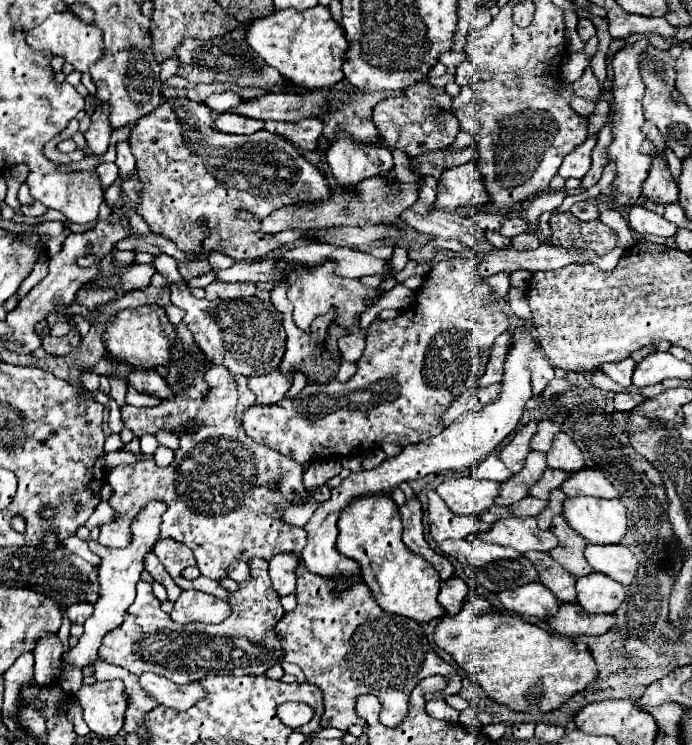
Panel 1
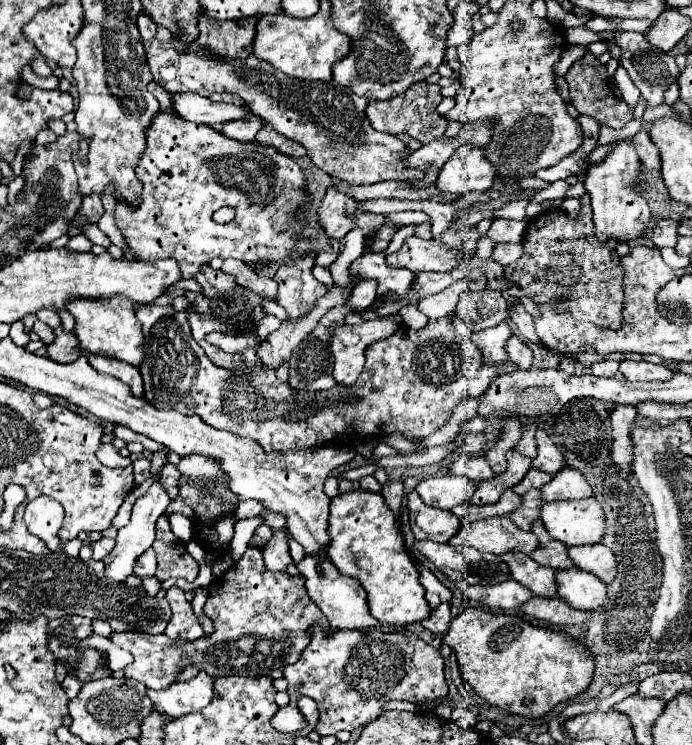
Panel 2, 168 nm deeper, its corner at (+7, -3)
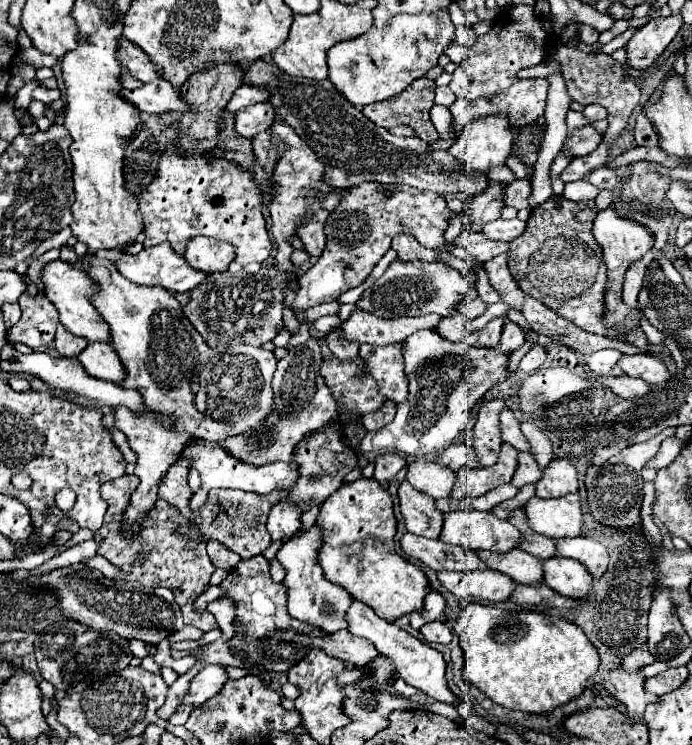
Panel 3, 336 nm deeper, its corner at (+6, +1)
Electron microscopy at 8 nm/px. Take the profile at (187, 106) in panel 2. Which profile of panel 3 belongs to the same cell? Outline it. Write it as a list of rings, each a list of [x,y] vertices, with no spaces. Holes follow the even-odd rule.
[[[165,79],[145,83],[141,89],[133,89],[133,91],[125,89],[123,97],[129,99],[129,103],[133,103],[139,111],[145,111],[145,113],[171,113],[171,111],[187,113],[193,109],[181,97],[179,89],[175,89]]]

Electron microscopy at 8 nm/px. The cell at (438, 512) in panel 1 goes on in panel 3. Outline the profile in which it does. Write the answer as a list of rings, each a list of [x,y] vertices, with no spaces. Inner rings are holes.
[[[403,481],[399,487],[399,505],[409,533],[439,539],[443,513],[435,507],[435,501],[429,495],[423,495],[411,483]]]

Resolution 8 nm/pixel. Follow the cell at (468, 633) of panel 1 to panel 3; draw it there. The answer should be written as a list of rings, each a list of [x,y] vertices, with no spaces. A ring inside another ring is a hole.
[[[469,603],[453,629],[465,655],[465,679],[507,709],[553,711],[581,695],[587,679],[599,667],[599,653],[593,643],[577,625],[559,617]]]

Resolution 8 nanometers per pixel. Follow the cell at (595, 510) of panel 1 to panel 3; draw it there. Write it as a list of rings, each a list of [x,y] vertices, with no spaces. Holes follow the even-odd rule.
[[[577,493],[559,499],[533,497],[525,505],[525,513],[533,531],[551,539],[583,535],[581,497]]]

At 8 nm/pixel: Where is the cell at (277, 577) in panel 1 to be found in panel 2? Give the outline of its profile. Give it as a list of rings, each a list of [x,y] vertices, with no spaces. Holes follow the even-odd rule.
[[[278,529],[278,531],[272,533],[270,541],[262,549],[264,563],[266,563],[268,569],[272,569],[272,571],[284,571],[292,563],[290,551],[288,551],[288,541],[290,541],[290,537],[284,531]]]

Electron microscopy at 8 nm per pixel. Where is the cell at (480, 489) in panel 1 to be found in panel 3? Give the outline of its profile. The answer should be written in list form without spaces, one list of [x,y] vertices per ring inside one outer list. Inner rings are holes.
[[[417,459],[407,467],[407,481],[421,493],[443,499],[453,491],[453,483],[457,481],[457,473],[449,471],[449,467],[441,467],[439,463]]]

